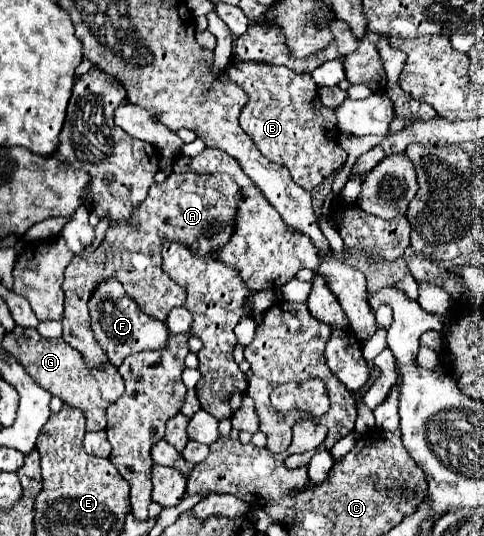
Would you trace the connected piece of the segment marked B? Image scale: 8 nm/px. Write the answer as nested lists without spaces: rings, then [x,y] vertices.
[[[247,61],[231,63],[225,75],[249,95],[239,117],[243,131],[269,161],[285,165],[297,185],[311,191],[323,179],[341,169],[347,153],[337,143],[339,133],[335,113],[319,101],[317,85],[309,73],[295,73],[289,71],[289,67]]]

